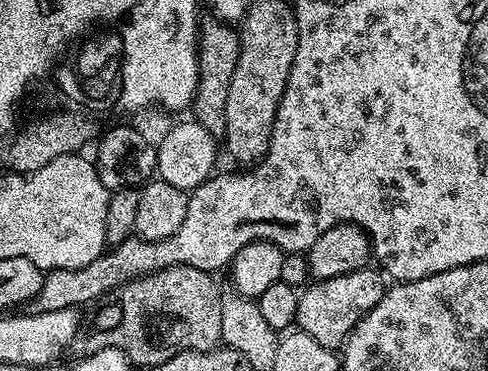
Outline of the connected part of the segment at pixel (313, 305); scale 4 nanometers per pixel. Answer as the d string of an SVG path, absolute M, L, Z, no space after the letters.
M375 268L354 270L324 282L312 281L299 296L295 317L298 329L308 333L328 350L338 351L352 328L375 307L377 300L381 300L384 289L384 275Z

